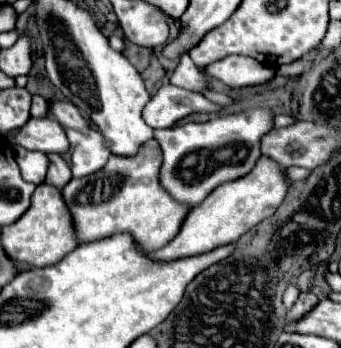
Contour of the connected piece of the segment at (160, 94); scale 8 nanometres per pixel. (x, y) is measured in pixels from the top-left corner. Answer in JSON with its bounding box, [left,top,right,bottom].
[144,84,218,128]

